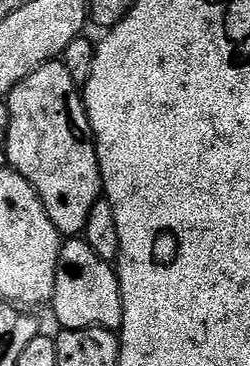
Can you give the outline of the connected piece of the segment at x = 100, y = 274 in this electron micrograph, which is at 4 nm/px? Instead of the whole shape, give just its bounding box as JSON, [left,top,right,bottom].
[52,237,124,332]

